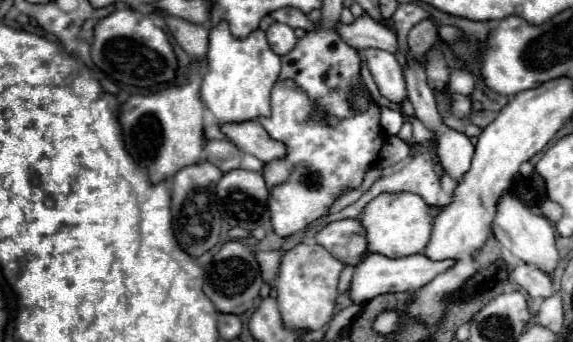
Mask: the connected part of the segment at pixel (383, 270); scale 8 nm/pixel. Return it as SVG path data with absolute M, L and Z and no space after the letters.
M370 254L362 264L356 266L356 274L352 278L350 286L350 298L352 302L368 302L378 294L388 294L388 292L416 292L422 286L430 284L438 274L450 270L456 264L456 260L432 260L424 254L414 254L414 256L404 256L404 258L388 258L382 254Z

